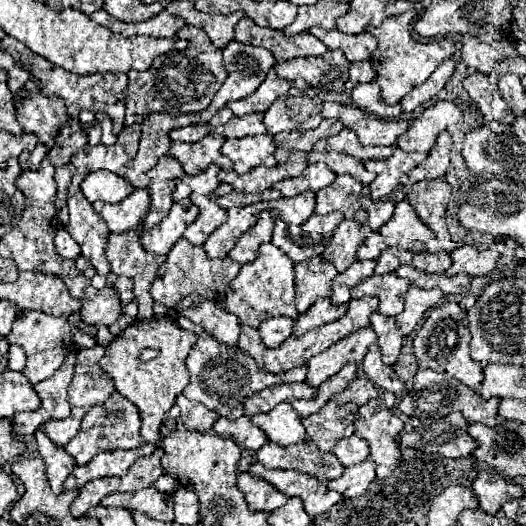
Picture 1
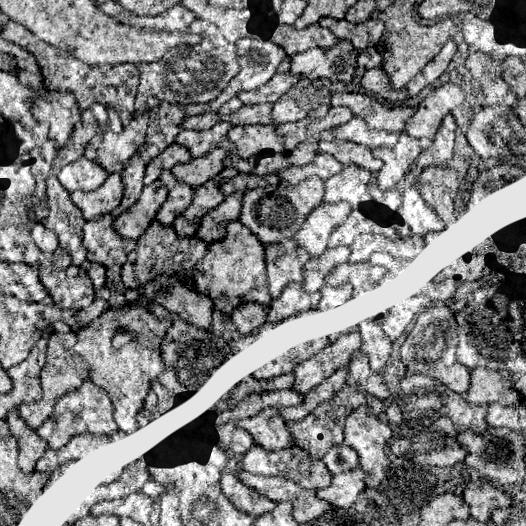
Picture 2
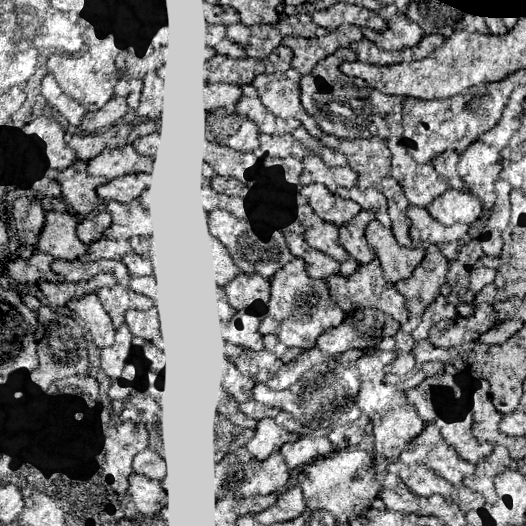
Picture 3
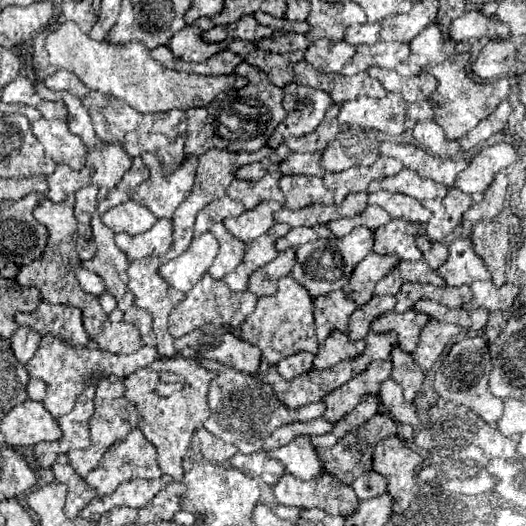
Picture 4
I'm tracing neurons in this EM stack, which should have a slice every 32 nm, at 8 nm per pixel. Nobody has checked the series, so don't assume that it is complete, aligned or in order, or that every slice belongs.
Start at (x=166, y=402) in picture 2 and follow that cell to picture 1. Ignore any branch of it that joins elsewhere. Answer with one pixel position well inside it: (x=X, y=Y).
(x=197, y=418)

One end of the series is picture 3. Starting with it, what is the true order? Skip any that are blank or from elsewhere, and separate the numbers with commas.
3, 4, 2, 1

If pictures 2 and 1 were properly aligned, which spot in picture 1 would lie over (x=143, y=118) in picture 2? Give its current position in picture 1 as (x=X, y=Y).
(x=134, y=128)

